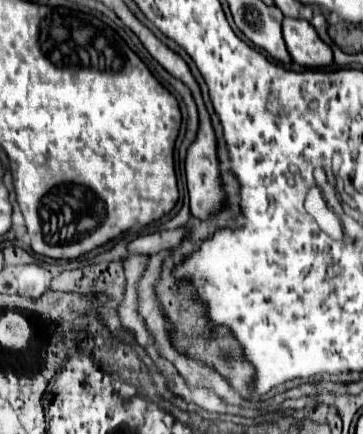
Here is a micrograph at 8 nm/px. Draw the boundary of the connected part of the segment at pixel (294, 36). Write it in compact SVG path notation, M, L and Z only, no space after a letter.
M284 18L284 42L292 60L300 66L320 68L332 64L332 50L326 46L308 20Z

